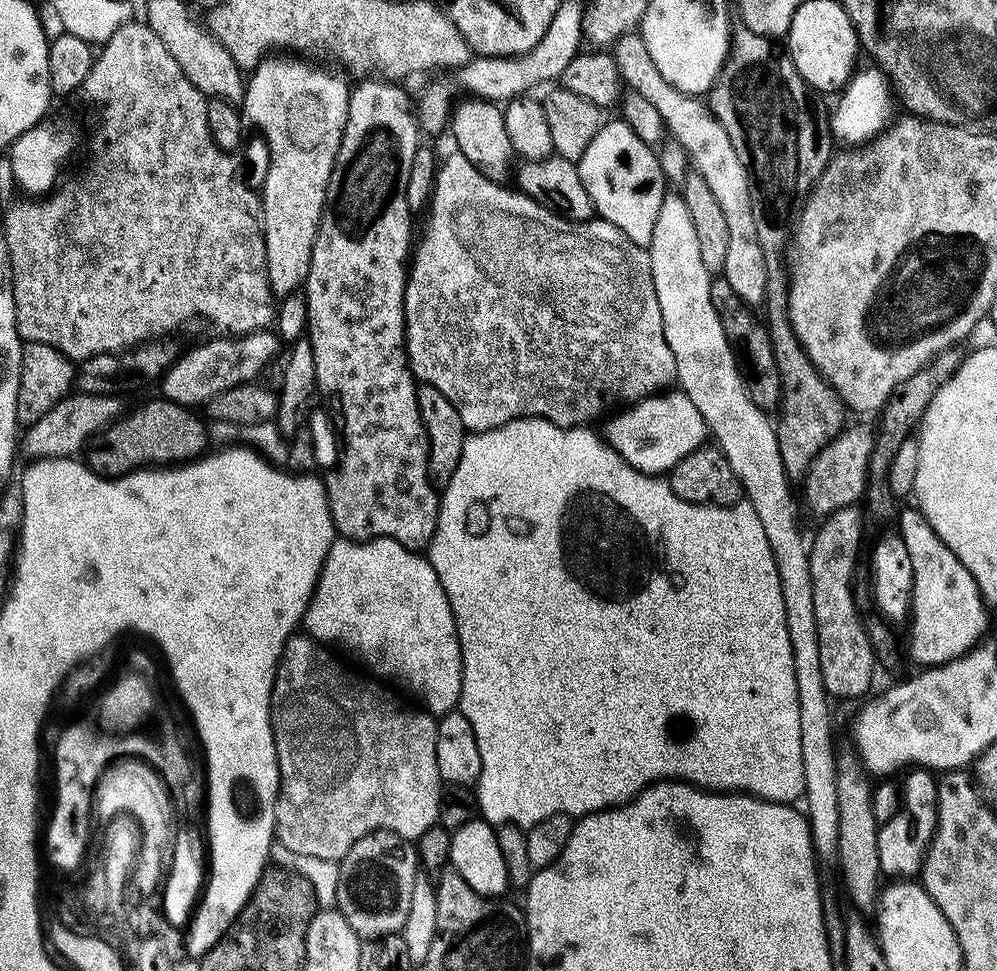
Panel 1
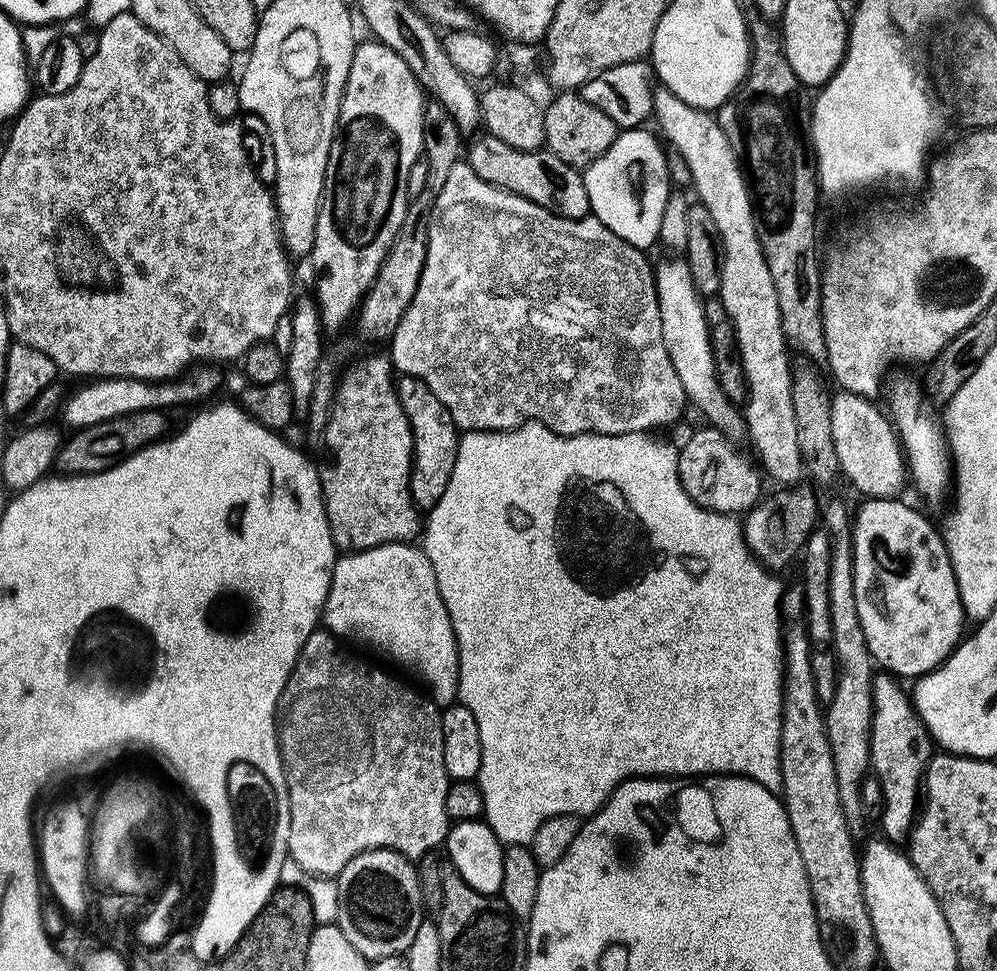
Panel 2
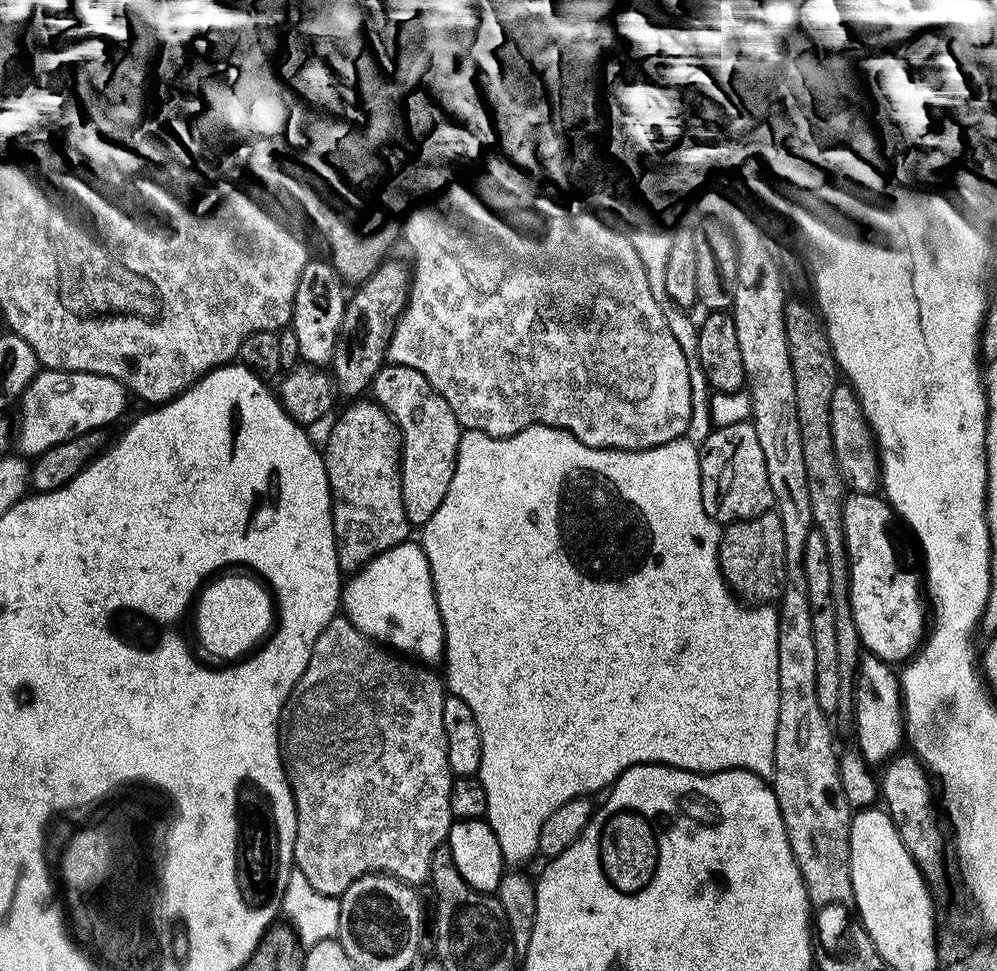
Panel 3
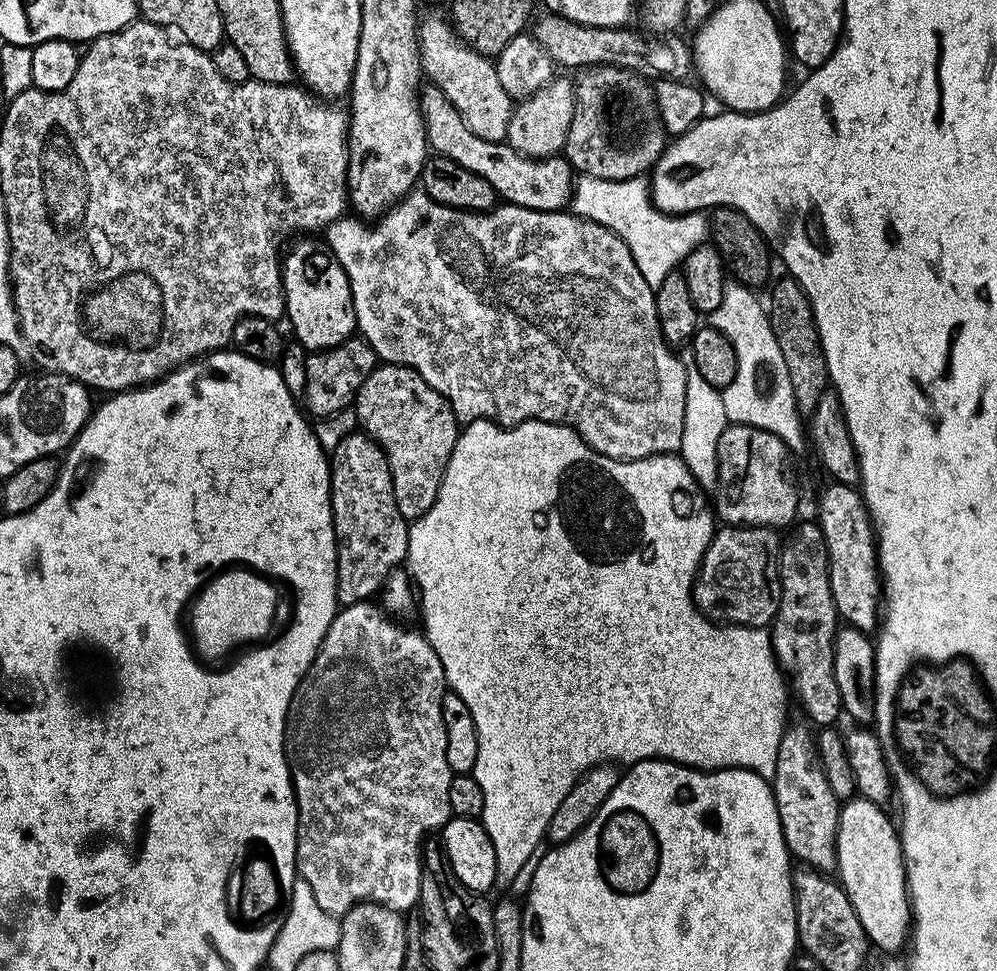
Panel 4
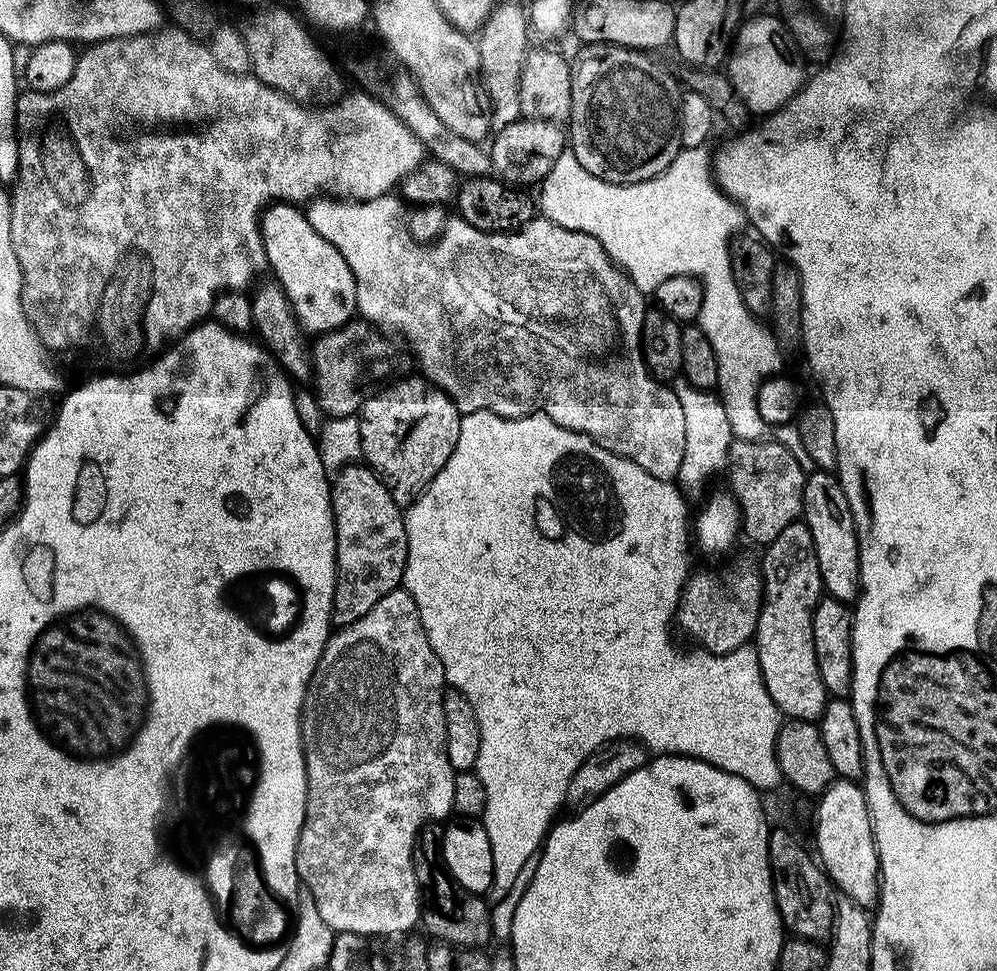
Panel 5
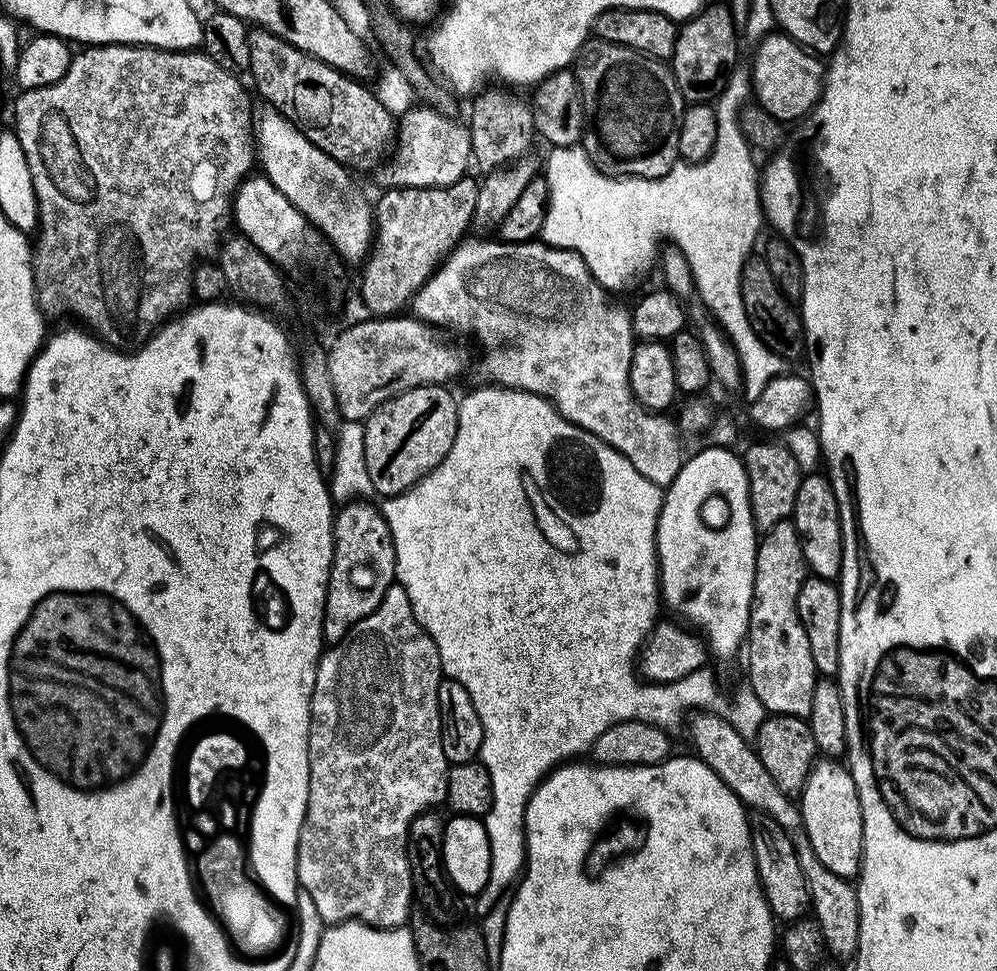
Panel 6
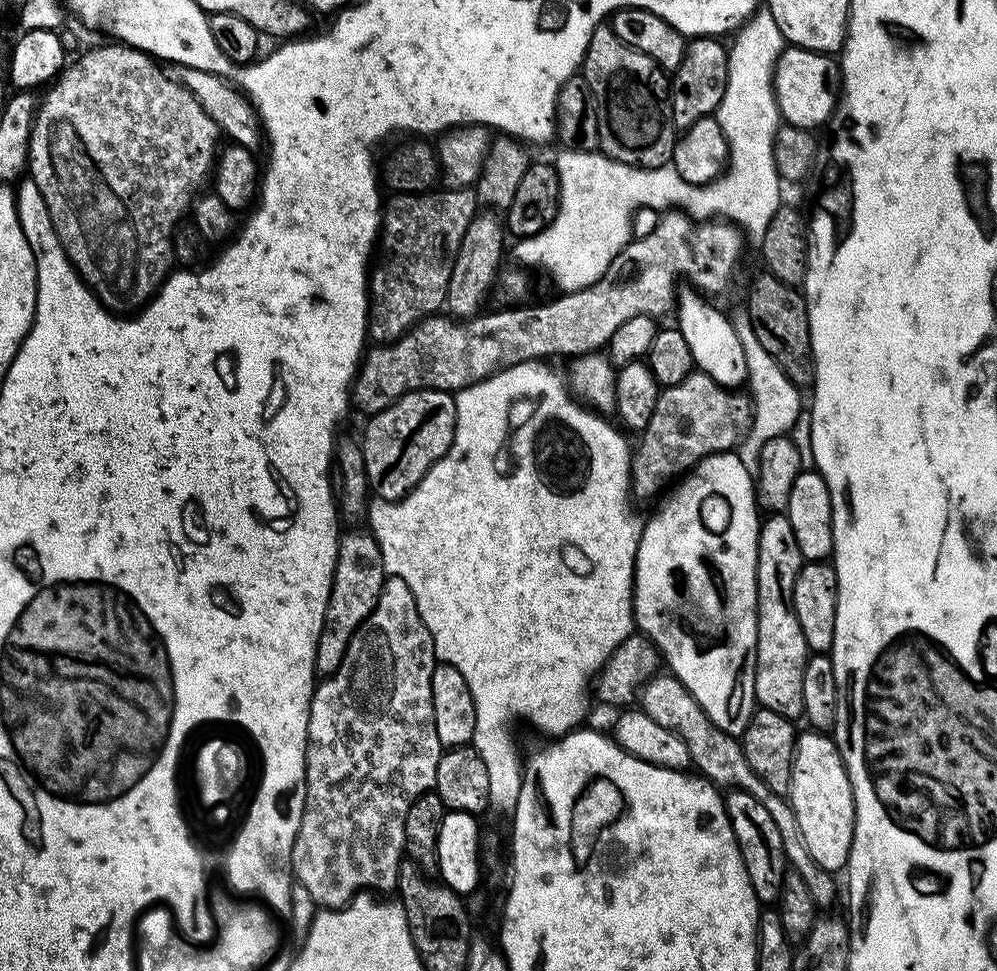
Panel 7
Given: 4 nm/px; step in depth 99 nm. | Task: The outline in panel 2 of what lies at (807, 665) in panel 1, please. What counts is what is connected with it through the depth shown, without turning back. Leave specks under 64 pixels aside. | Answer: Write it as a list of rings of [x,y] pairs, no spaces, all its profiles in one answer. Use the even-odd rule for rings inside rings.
[[[685,259],[670,260],[656,264],[653,276],[658,294],[659,318],[662,319],[662,340],[674,370],[681,379],[683,392],[689,405],[695,407],[711,427],[718,429],[728,439],[736,442],[744,438],[747,425],[741,409],[731,404],[722,390],[716,376],[716,360],[710,342],[711,329],[705,320],[703,301],[690,278],[690,270]]]

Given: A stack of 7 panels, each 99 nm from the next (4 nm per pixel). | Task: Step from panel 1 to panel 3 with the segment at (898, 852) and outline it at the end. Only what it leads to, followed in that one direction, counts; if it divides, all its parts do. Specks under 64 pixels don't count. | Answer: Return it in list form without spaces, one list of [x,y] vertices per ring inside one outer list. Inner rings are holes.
[[[861,655],[856,664],[852,707],[854,717],[856,716],[855,747],[863,754],[865,760],[869,765],[880,766],[893,759],[901,751],[900,743],[903,745],[906,740],[900,677],[897,669],[877,656]]]

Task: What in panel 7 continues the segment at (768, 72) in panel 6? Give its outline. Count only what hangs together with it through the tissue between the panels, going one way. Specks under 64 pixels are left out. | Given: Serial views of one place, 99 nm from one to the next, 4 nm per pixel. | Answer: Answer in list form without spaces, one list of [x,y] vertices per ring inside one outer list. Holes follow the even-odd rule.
[[[795,46],[785,47],[772,75],[772,88],[776,91],[776,105],[783,123],[816,130],[819,124],[827,125],[836,111],[840,91],[839,63],[823,52],[811,52],[808,48]]]

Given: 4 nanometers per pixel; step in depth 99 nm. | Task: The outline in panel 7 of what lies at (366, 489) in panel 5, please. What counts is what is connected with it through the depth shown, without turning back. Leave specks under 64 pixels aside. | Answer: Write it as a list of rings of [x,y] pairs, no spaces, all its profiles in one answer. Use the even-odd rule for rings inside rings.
[[[345,531],[340,537],[340,549],[336,555],[336,577],[332,580],[330,602],[324,615],[324,629],[318,634],[318,646],[314,654],[316,671],[321,677],[333,676],[342,666],[342,658],[346,654],[346,646],[350,646],[350,638],[362,626],[364,619],[376,608],[380,591],[386,579],[384,563],[378,550],[378,542],[371,531]]]

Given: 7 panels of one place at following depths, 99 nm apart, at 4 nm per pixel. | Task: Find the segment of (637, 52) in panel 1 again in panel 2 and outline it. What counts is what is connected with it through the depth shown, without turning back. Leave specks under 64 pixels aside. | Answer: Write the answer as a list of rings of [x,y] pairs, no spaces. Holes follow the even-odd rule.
[[[689,104],[679,107],[678,124],[668,124],[664,128],[663,139],[673,144],[680,151],[688,172],[692,175],[692,184],[704,203],[703,211],[714,218],[714,226],[720,231],[720,241],[724,247],[722,262],[722,286],[719,290],[720,300],[728,315],[728,324],[736,335],[736,348],[740,351],[740,364],[744,367],[744,376],[748,379],[748,405],[743,405],[744,423],[747,425],[747,437],[752,438],[752,444],[760,455],[763,471],[773,476],[780,484],[792,486],[801,478],[806,462],[798,450],[798,422],[794,422],[794,398],[792,397],[793,365],[788,365],[790,349],[784,338],[778,314],[778,294],[774,290],[774,278],[770,278],[770,266],[766,266],[766,258],[762,254],[760,239],[756,233],[758,227],[756,214],[752,203],[752,193],[749,181],[746,179],[742,160],[736,157],[724,128],[715,120],[711,111],[695,108]]]

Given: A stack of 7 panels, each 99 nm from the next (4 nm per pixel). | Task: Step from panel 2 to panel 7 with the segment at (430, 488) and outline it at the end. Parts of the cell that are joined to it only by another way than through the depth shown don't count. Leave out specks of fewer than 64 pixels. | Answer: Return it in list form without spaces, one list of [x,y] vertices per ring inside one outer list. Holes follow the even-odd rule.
[[[426,388],[398,398],[389,408],[375,413],[369,420],[372,421],[365,426],[362,435],[369,489],[382,500],[403,500],[450,450],[456,429],[456,398],[453,393],[435,392]]]

